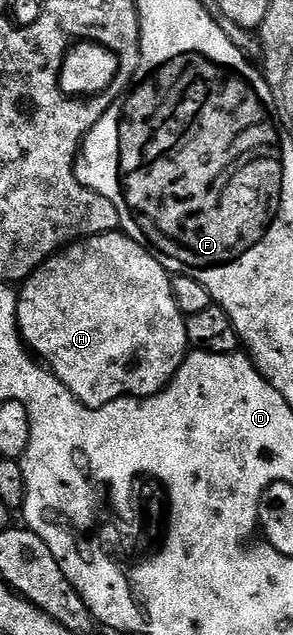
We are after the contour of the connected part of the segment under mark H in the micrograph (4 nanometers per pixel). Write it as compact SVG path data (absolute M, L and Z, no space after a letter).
M121 230L109 231L103 235L87 235L44 260L21 284L18 291L18 328L22 333L22 342L85 407L103 407L117 399L143 399L160 393L174 380L190 347L186 336L186 316L176 305L176 297L172 297L171 278L170 272L162 268L160 261L156 261L156 257L152 257L148 249L136 245L136 241L122 234Z

